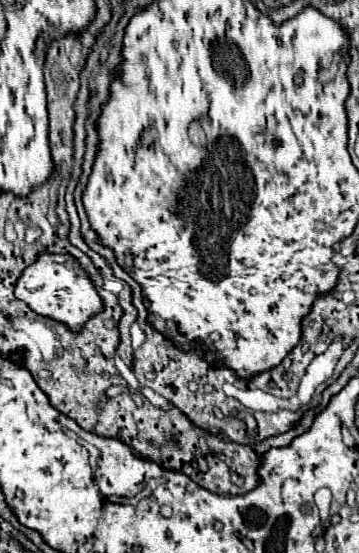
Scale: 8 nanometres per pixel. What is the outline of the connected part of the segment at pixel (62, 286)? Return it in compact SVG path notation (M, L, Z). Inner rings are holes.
M43 253L40 259L48 261L44 261L44 267L30 266L22 273L22 279L18 279L18 283L16 283L16 297L26 301L32 311L54 317L54 319L64 319L60 323L68 325L70 329L80 329L80 325L84 325L84 321L88 317L92 317L92 313L100 311L100 297L98 297L92 281L86 277L86 273L76 275L76 269L66 264L66 259L68 260L69 257L69 254ZM53 259L58 259L58 261L54 262Z

